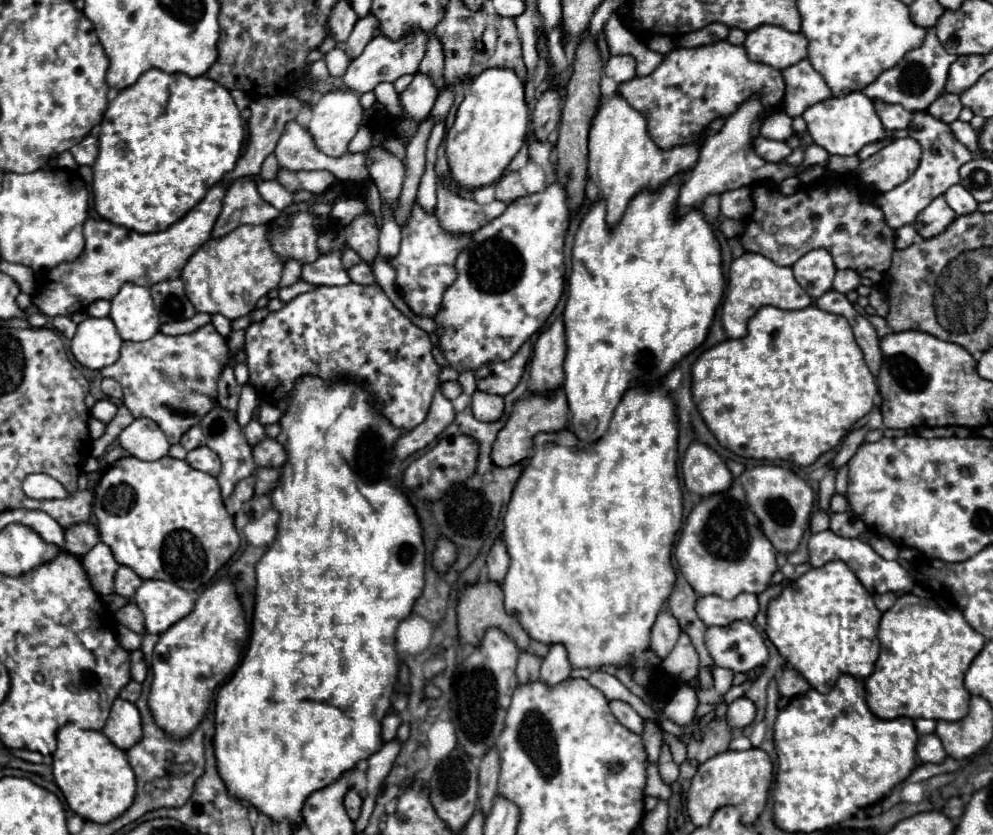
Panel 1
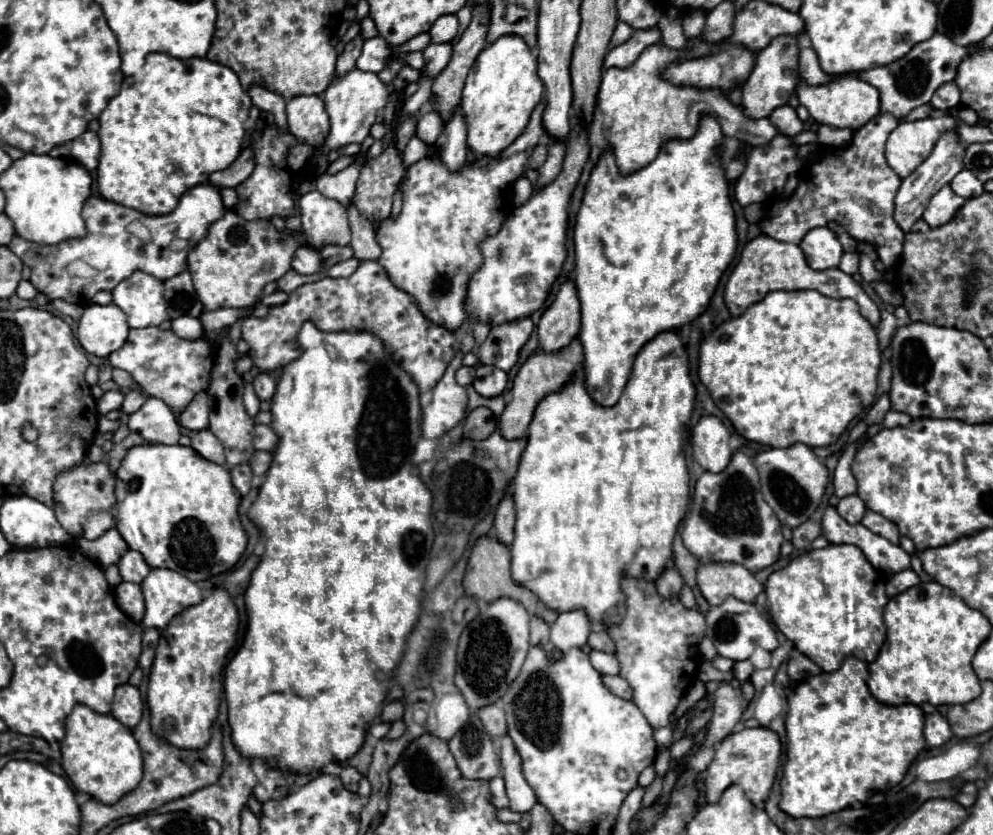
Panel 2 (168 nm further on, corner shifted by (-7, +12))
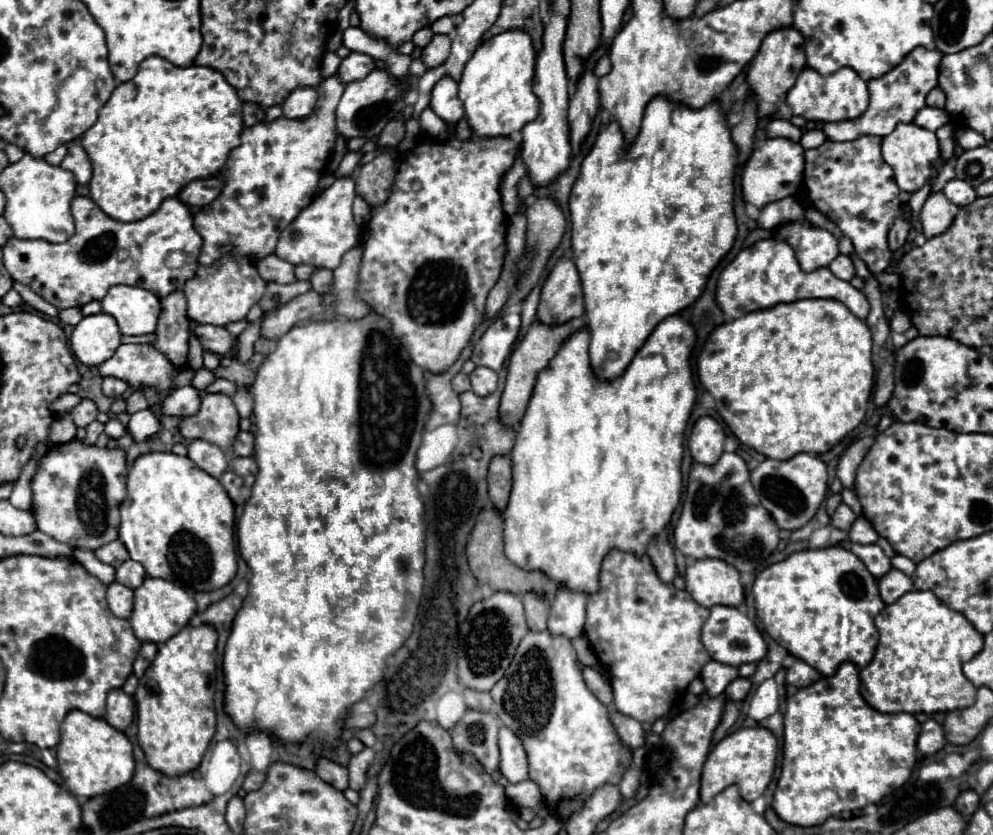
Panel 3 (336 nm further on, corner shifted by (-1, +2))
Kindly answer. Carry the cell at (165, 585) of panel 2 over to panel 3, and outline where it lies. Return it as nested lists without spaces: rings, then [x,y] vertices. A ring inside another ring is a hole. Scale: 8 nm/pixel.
[[[148,576],[144,584],[134,590],[134,610],[130,616],[130,624],[138,640],[164,644],[168,638],[172,638],[172,634],[178,634],[194,614],[196,614],[196,602],[184,588],[180,588],[170,580]]]

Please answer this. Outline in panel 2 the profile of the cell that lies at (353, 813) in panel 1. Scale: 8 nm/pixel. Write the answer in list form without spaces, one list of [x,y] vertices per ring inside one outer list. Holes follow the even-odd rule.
[[[346,766],[346,768],[342,770],[340,778],[342,778],[342,784],[344,784],[346,790],[350,790],[350,792],[358,792],[358,782],[360,782],[362,774],[360,774],[356,768]]]

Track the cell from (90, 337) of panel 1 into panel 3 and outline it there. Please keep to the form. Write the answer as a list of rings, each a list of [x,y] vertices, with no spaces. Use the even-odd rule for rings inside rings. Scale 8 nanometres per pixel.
[[[100,312],[82,318],[74,326],[70,346],[82,364],[100,366],[122,344],[120,338],[122,334],[118,330],[116,320],[110,314]]]

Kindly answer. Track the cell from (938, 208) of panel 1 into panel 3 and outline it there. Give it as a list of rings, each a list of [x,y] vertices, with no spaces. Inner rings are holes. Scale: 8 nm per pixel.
[[[942,192],[930,194],[928,200],[924,202],[922,212],[920,212],[922,234],[926,238],[934,238],[934,236],[946,232],[954,220],[954,216],[958,214],[958,210],[960,208],[956,204],[952,204]]]

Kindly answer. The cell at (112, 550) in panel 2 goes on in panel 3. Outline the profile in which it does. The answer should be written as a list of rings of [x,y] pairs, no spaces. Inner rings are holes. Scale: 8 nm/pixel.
[[[114,540],[114,542],[98,548],[94,554],[96,554],[96,558],[98,558],[100,562],[110,564],[110,566],[114,566],[114,568],[118,568],[122,562],[126,562],[126,560],[130,558],[130,556],[128,556],[128,550],[124,548],[124,544],[122,544],[120,540]]]

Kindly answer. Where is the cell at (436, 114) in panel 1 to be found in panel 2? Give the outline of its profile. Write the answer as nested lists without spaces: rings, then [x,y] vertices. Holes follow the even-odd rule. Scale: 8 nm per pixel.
[[[432,110],[432,112],[422,114],[422,116],[418,118],[418,124],[416,124],[416,136],[418,136],[422,142],[426,142],[426,144],[434,144],[436,138],[440,136],[442,128],[444,128],[442,118],[438,116],[438,112]]]

